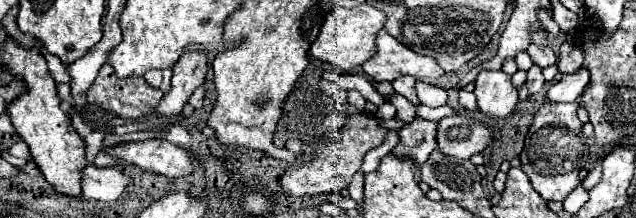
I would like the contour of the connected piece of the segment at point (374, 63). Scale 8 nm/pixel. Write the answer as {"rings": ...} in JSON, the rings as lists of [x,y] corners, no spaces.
{"rings":[[[385,29],[377,35],[377,55],[369,59],[369,63],[363,63],[363,71],[379,83],[393,83],[401,75],[411,75],[417,81],[431,83],[445,75],[433,57],[411,51],[395,37],[391,37]]]}

